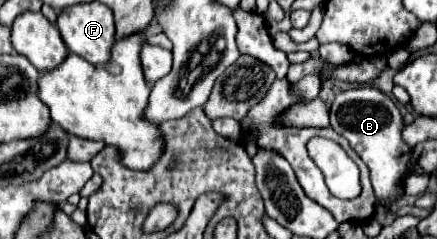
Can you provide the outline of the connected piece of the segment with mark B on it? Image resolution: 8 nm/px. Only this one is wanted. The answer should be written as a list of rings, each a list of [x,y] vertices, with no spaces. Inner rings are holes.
[[[372,87],[346,89],[338,93],[330,105],[330,127],[336,129],[336,133],[340,133],[342,137],[346,137],[350,147],[368,165],[370,181],[378,199],[394,197],[400,193],[402,177],[410,161],[412,149],[402,143],[402,115],[388,95]]]

